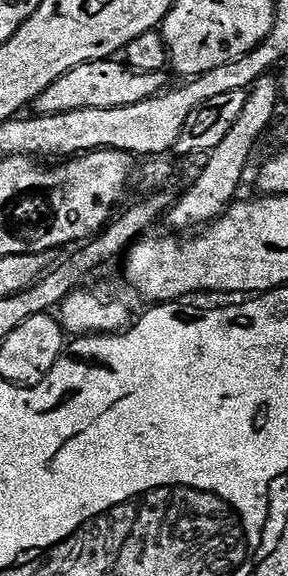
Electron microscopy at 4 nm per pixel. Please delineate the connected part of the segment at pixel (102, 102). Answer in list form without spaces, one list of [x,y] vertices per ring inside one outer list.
[[[118,59],[104,61],[89,61],[80,67],[72,67],[52,87],[36,98],[32,109],[35,114],[56,115],[68,111],[80,111],[81,109],[115,109],[116,107],[128,107],[132,103],[140,103],[144,99],[154,97],[157,93],[167,88],[167,74],[161,73],[135,73],[129,65]]]

